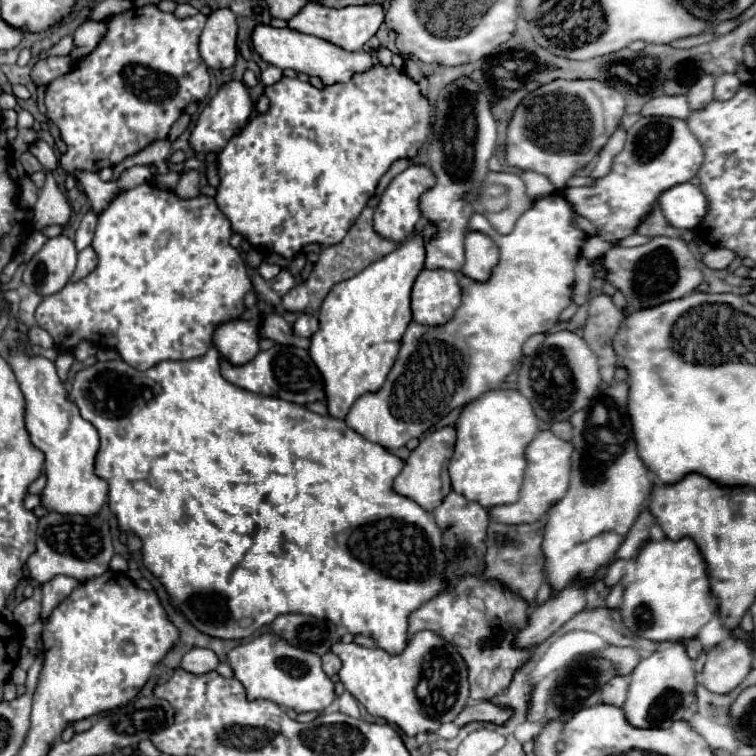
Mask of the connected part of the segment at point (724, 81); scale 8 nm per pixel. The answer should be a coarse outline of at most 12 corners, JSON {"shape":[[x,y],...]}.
{"shape":[[736,74],[716,76],[714,98],[730,100],[742,82]]}

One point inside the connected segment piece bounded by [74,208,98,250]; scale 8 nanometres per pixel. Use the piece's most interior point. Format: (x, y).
(85, 233)

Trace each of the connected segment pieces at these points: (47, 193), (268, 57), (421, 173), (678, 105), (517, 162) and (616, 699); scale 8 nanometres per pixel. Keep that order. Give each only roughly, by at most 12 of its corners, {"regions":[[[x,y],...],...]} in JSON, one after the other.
{"regions":[[[52,172],[32,208],[32,228],[66,224],[70,204]],[[256,24],[252,46],[272,66],[350,80],[372,68],[348,52],[292,28]],[[428,166],[400,172],[378,206],[374,228],[404,242],[420,220],[418,198],[436,184]],[[658,96],[642,108],[642,116],[674,116],[686,120],[688,100]],[[600,80],[526,94],[506,162],[562,192],[606,146],[624,110]],[[614,676],[602,688],[602,702],[622,706],[628,676]]]}

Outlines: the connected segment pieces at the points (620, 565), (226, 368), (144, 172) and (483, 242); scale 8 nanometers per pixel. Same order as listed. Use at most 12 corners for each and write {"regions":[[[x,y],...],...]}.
{"regions":[[[614,560],[606,568],[604,582],[608,586],[624,576],[626,560]],[[274,344],[222,376],[244,390],[308,404],[324,398],[308,350]],[[132,166],[118,178],[118,188],[128,190],[150,182],[148,166]],[[484,232],[464,238],[462,272],[486,280],[498,260],[498,246]]]}

